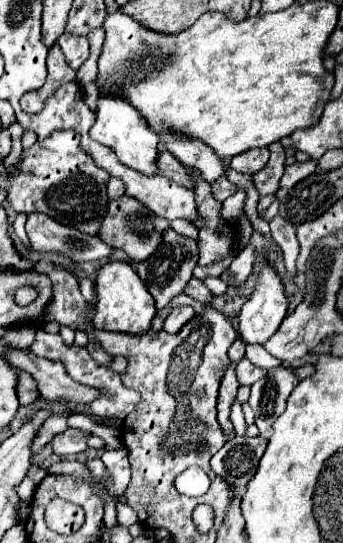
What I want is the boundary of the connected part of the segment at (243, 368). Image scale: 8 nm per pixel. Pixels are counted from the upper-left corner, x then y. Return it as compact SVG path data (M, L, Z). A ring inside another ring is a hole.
M245 356L239 360L239 364L237 364L237 378L239 378L239 384L253 384L257 378L263 378L263 376L267 376L267 371L263 370L263 368L257 368L257 366L253 366Z

